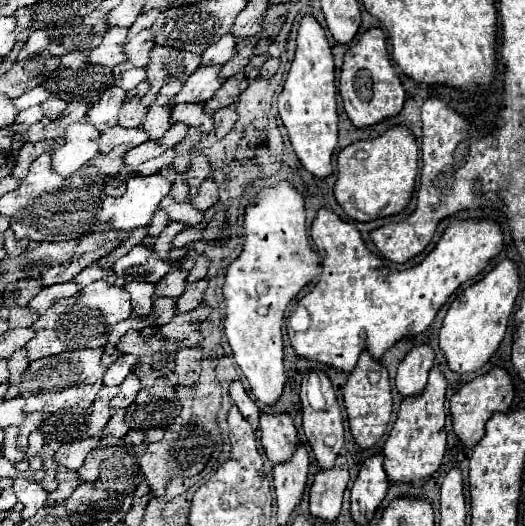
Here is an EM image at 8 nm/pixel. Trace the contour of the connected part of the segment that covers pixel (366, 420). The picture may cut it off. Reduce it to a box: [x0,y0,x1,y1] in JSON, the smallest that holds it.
[344,350,392,448]

